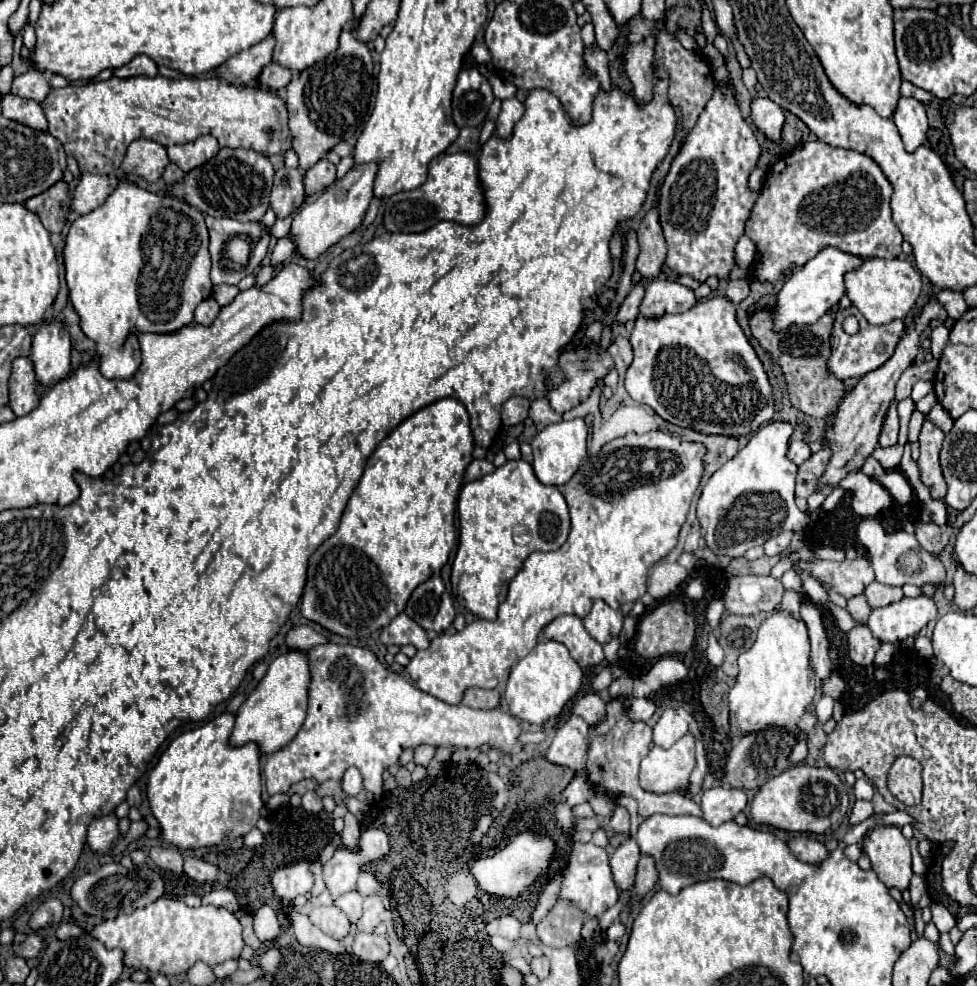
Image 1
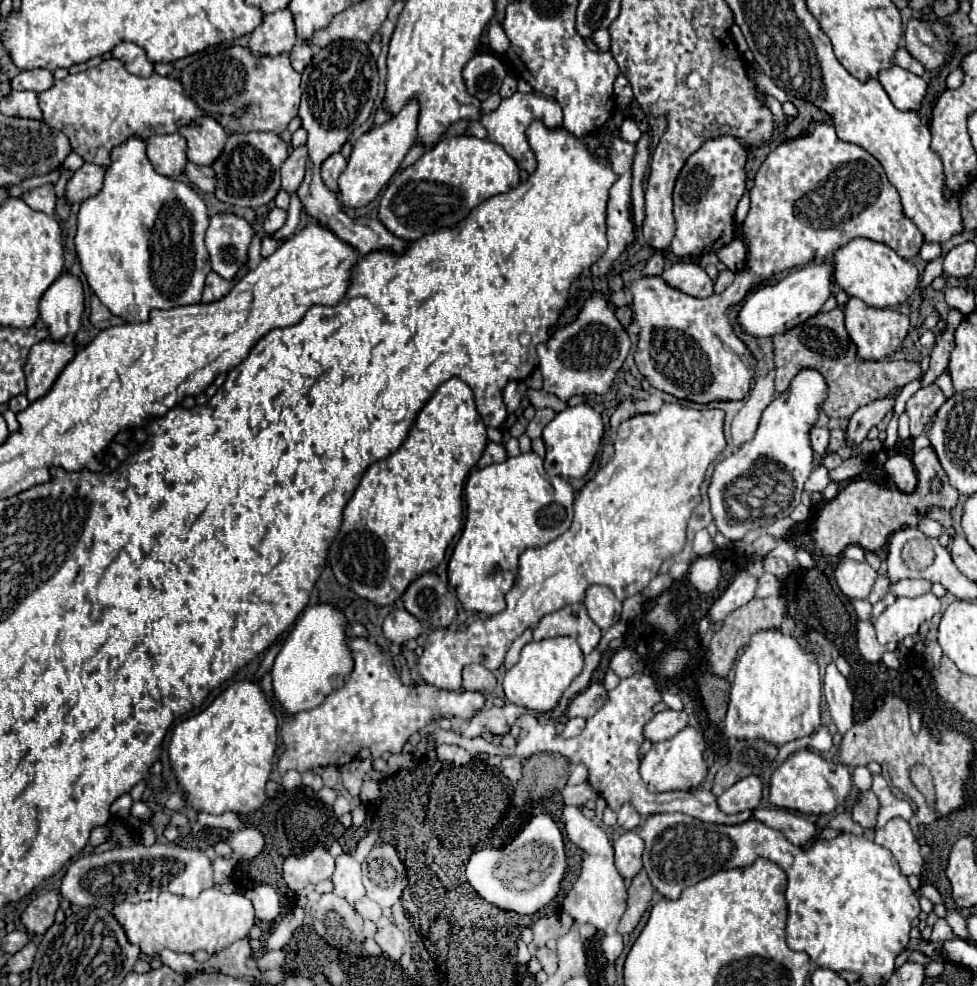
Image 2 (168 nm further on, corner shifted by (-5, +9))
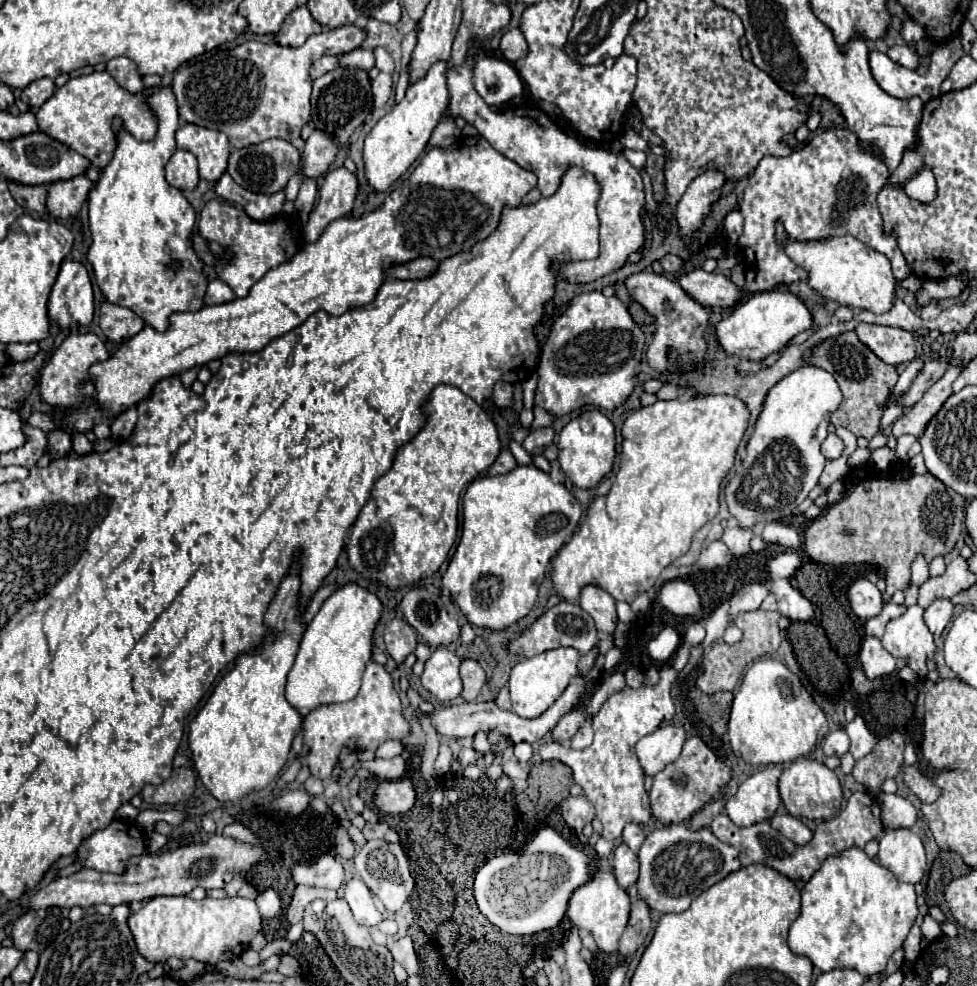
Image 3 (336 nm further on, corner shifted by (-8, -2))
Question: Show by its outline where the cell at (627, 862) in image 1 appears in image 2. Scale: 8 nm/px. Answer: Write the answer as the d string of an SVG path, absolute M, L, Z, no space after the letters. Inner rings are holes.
M627 831L613 841L613 847L615 847L615 865L619 873L625 879L633 879L643 867L641 863L641 855L645 847L643 839L637 835L637 831Z

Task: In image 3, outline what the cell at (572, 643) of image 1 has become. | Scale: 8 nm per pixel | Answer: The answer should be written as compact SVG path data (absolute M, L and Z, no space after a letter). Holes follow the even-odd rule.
M562 602L562 604L556 604L552 608L548 608L540 618L536 618L526 630L520 632L518 638L510 640L506 644L506 648L512 652L512 654L518 654L518 656L524 656L524 658L532 658L536 654L542 654L546 650L552 650L552 648L560 648L560 646L572 646L576 648L580 654L586 654L592 646L598 644L598 636L596 636L596 628L594 628L594 622L590 618L590 614L586 614L580 606L576 604L570 604L570 602Z

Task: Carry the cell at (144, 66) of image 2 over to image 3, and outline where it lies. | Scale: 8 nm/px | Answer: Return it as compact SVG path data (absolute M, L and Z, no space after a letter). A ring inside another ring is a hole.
M124 56L120 58L112 58L106 62L106 72L128 92L132 94L140 94L146 90L146 86L142 84L142 76L136 70L136 64Z

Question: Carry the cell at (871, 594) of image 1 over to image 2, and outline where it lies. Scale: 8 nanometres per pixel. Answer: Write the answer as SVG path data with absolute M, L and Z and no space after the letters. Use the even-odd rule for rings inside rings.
M901 579L889 585L889 593L895 597L919 597L931 589L931 583L925 579Z

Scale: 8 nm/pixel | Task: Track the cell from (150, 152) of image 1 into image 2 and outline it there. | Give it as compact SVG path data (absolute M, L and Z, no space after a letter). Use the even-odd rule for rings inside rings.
M151 135L147 139L147 157L157 173L165 177L179 177L187 163L185 139L175 135Z

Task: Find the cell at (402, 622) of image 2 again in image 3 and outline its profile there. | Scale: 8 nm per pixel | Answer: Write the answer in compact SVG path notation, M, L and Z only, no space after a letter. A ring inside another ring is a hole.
M396 618L386 624L384 642L386 642L386 650L394 658L394 662L402 664L404 658L408 654L412 654L416 648L416 632L412 630L412 626L408 626L408 622Z

